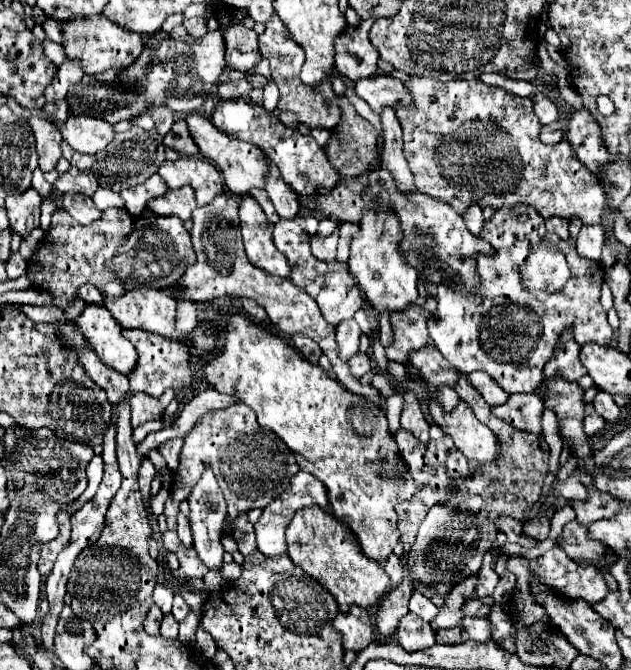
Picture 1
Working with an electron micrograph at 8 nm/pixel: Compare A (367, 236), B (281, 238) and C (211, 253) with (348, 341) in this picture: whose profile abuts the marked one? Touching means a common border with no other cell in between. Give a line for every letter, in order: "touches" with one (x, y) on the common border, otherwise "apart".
A: apart
B: touches (344, 320)
C: touches (338, 346)

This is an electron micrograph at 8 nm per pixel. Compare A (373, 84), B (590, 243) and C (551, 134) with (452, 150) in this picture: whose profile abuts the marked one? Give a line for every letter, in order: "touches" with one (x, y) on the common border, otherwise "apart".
A: touches (409, 94)
B: touches (591, 225)
C: touches (547, 143)

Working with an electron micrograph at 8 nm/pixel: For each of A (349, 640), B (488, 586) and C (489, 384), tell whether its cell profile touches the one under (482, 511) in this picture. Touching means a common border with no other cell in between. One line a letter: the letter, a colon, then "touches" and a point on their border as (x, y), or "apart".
A: touches (374, 624)
B: touches (482, 560)
C: touches (477, 392)

